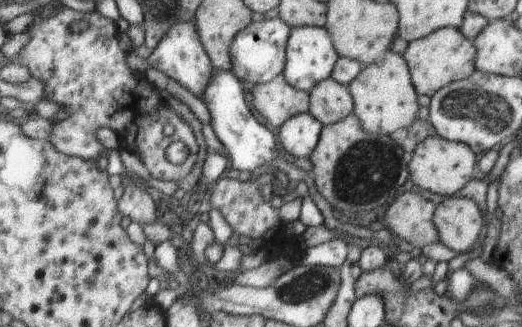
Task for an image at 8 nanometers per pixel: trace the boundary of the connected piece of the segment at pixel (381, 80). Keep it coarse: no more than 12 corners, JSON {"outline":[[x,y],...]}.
{"outline":[[387,50],[347,88],[368,133],[409,126],[417,96],[406,62]]}

